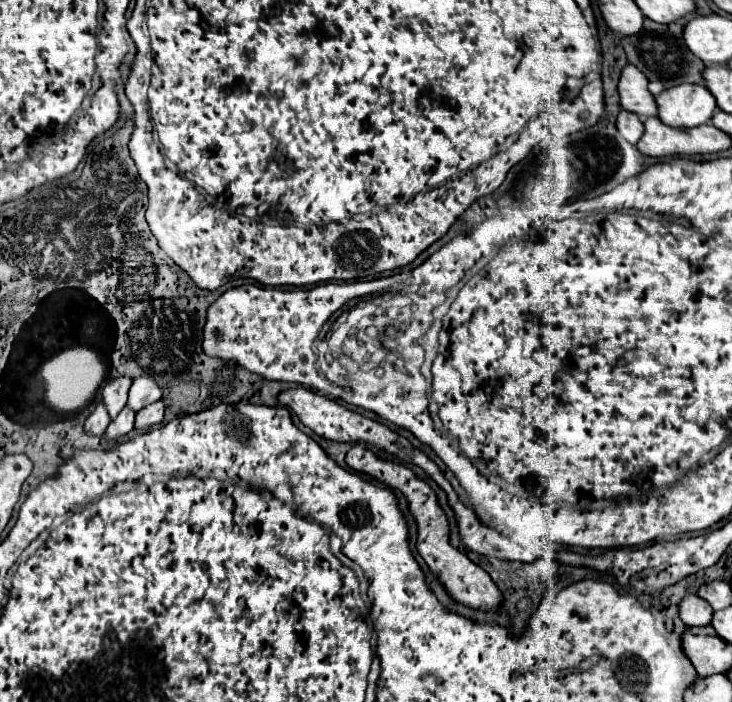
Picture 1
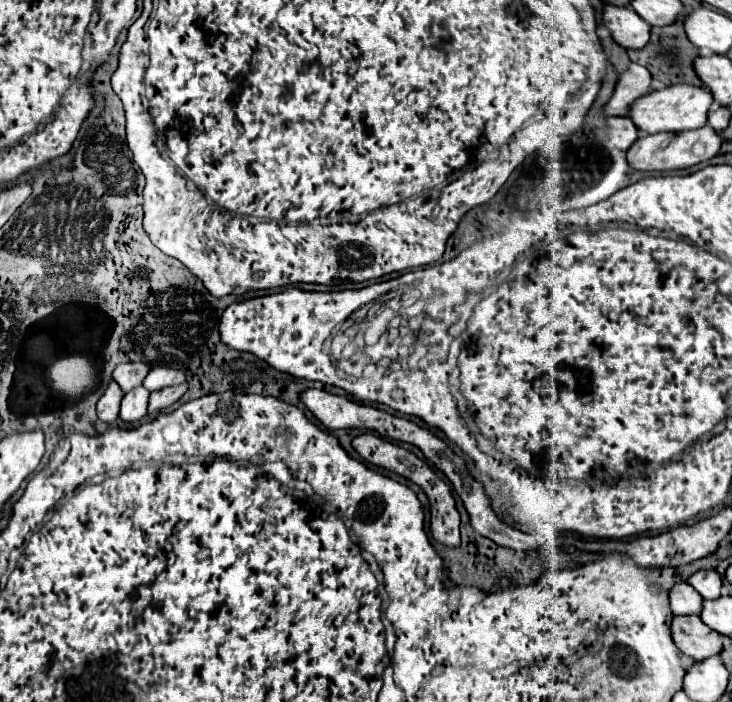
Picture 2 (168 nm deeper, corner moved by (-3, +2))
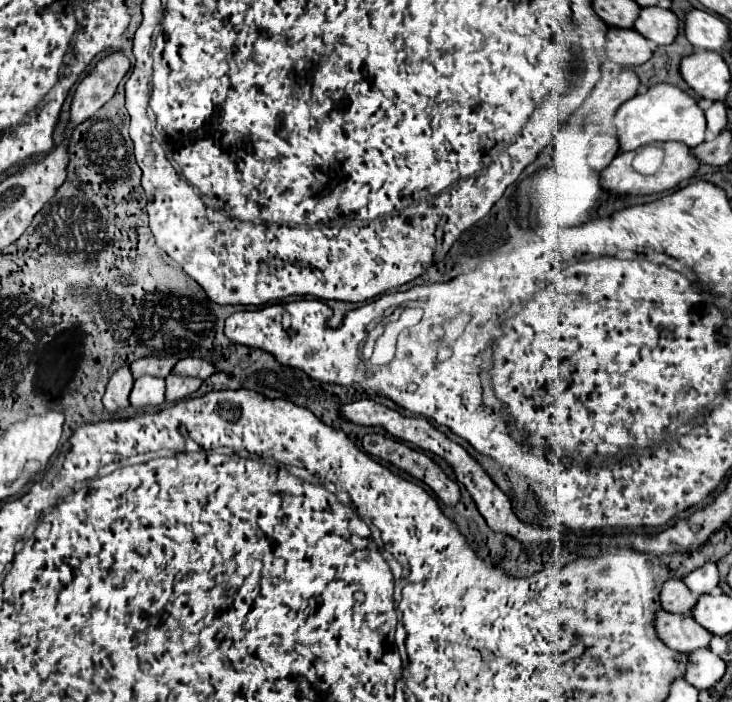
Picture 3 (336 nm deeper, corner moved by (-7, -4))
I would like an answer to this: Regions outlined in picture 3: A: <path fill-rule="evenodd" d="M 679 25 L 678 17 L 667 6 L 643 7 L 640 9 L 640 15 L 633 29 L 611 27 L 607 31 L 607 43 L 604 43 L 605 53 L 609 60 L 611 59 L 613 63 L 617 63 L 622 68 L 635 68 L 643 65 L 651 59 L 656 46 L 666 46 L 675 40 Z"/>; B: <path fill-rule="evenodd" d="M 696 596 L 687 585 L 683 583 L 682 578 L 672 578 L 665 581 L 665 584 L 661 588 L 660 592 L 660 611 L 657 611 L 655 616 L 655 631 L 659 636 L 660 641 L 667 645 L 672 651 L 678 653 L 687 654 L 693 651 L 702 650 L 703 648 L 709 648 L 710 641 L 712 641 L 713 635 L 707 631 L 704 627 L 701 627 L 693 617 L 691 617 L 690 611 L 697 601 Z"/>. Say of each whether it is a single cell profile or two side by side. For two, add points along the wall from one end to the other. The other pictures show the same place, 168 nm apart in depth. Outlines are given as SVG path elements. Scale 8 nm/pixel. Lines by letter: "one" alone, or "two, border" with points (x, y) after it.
A: two, border (633, 28), (645, 37), (656, 45)
B: two, border (662, 608), (669, 612), (689, 614)

